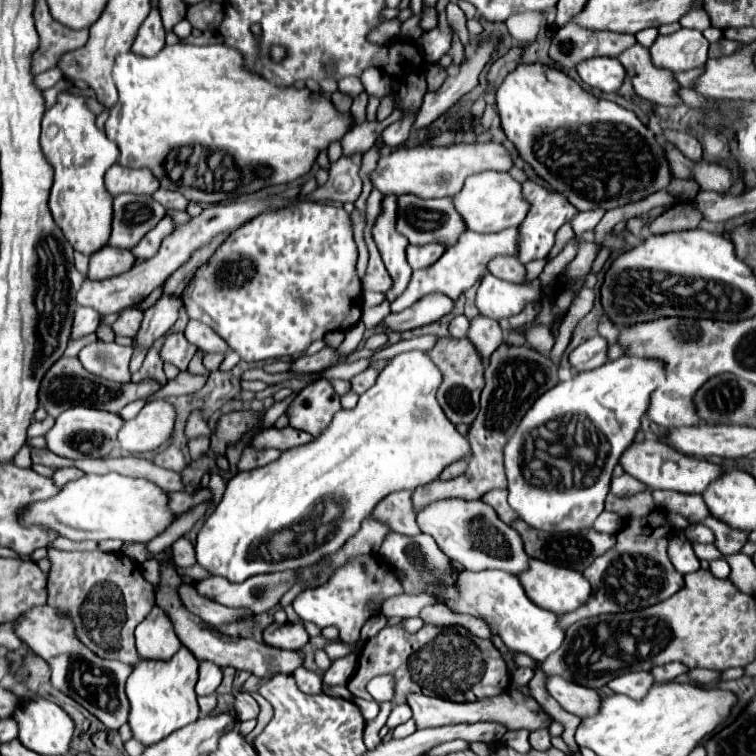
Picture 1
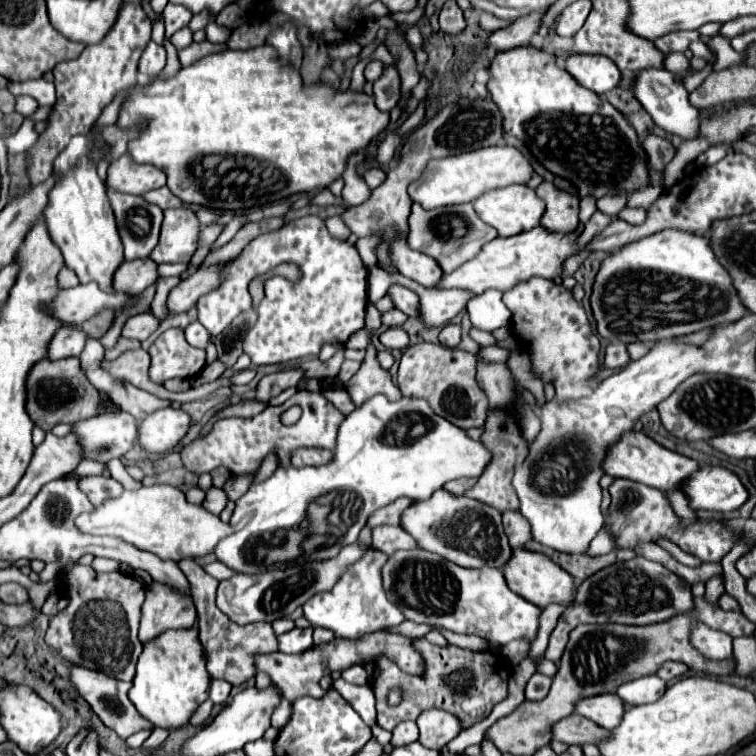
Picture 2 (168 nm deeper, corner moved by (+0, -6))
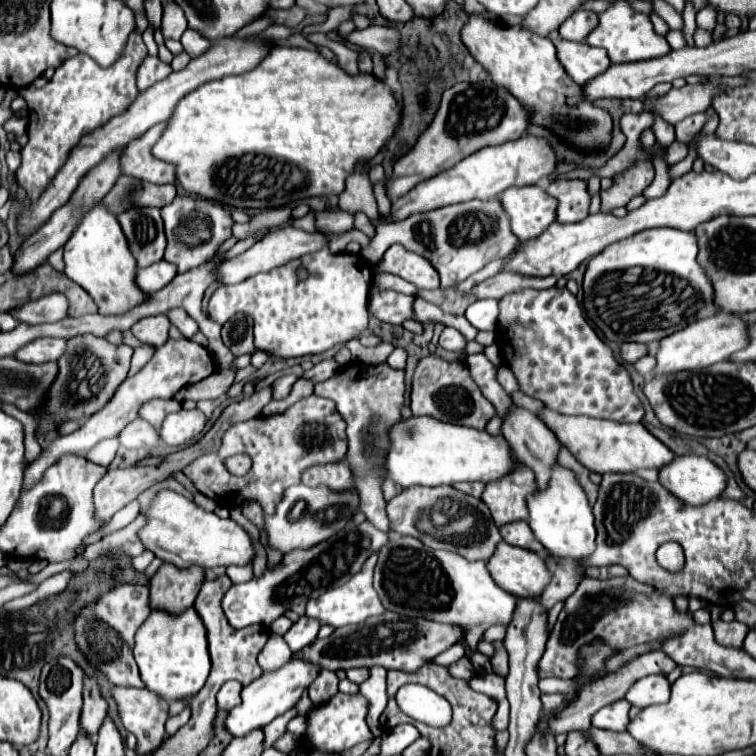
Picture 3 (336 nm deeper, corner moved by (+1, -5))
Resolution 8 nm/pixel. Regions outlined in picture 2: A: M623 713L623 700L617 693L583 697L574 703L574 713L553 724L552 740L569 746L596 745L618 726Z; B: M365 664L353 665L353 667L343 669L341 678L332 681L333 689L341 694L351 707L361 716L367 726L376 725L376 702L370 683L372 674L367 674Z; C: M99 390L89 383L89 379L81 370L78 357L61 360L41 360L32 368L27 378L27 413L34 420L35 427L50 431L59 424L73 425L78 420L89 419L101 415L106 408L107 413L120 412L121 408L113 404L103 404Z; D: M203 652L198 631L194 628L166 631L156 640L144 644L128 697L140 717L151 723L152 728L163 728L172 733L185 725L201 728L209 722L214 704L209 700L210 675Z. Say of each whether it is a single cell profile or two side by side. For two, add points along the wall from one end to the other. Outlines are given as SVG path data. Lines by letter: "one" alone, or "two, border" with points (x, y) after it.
A: two, border (574, 713), (576, 712), (591, 719), (609, 731)
B: two, border (341, 678), (355, 684), (369, 683)
C: one
D: two, border (208, 699), (206, 698), (196, 708), (190, 717), (190, 723)

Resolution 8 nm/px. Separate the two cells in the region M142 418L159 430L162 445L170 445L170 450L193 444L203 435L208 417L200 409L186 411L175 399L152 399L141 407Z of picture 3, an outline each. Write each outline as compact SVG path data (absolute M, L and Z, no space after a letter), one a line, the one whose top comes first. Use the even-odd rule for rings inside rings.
M173 398L152 399L148 404L141 407L139 418L146 420L156 430L160 430L161 424L163 424L166 416L171 415L171 413L176 413L181 409L183 409L181 403L175 401Z
M195 408L191 411L181 409L176 413L167 415L161 424L159 434L162 445L170 445L170 450L183 448L193 444L195 440L203 435L208 417L200 409Z

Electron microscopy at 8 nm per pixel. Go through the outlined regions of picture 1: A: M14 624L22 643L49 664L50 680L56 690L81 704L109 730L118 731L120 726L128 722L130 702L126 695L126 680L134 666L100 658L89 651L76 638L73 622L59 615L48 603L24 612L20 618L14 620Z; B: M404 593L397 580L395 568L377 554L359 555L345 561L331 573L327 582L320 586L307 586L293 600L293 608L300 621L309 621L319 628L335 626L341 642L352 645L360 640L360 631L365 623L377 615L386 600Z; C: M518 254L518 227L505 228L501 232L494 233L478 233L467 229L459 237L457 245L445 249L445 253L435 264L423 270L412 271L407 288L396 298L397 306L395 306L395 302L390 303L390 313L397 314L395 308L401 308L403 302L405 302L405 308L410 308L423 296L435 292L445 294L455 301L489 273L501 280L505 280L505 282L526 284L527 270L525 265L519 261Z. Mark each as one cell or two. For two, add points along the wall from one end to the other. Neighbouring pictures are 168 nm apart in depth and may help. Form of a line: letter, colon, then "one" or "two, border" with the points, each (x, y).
A: one
B: one
C: two, border (517, 257), (514, 255), (496, 256), (487, 265), (490, 272)

